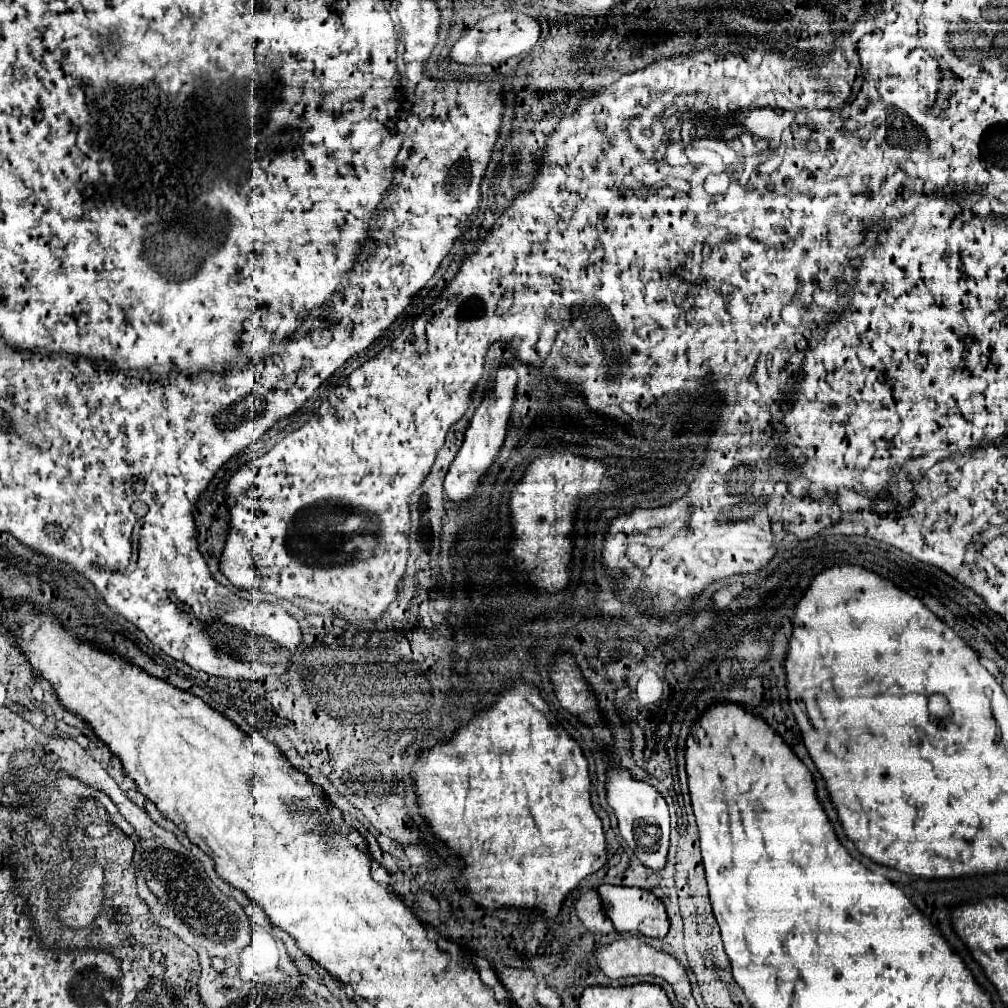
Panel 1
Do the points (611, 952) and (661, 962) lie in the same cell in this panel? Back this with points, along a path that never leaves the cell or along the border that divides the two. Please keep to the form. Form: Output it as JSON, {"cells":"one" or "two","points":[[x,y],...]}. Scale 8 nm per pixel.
{"cells":"one","points":[[637,955]]}

